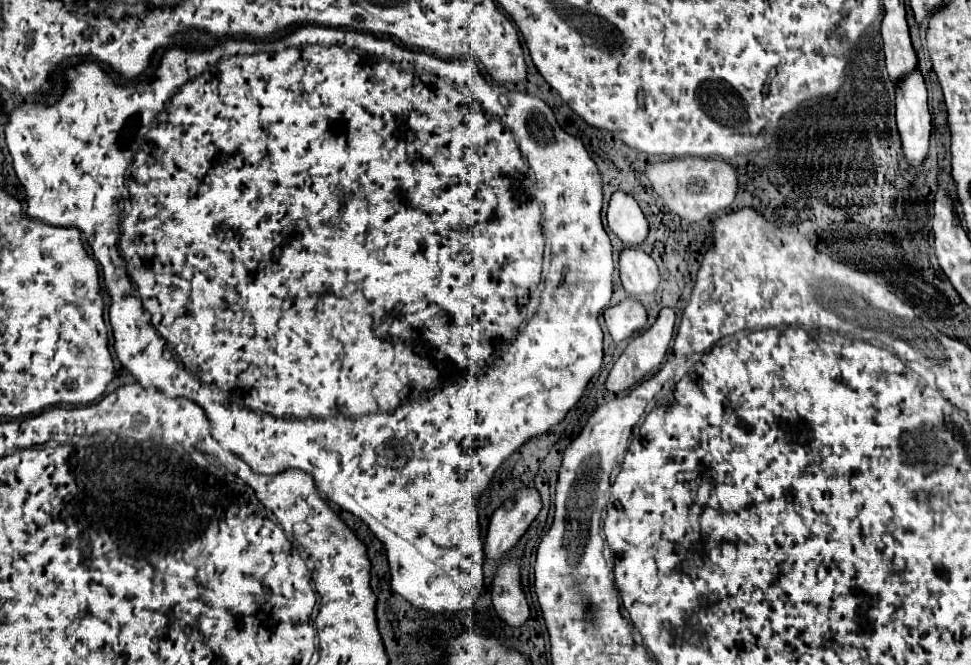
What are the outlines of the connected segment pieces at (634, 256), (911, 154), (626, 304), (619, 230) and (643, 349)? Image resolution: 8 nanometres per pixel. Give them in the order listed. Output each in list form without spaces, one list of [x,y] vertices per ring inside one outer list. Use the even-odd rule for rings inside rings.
[[[623,247],[619,255],[619,269],[623,287],[629,295],[641,297],[655,293],[659,287],[659,269],[641,247]]]
[[[921,69],[905,75],[897,83],[897,127],[903,141],[903,151],[913,167],[919,167],[927,155],[931,115],[927,111],[927,89]]]
[[[627,297],[621,303],[607,307],[603,317],[605,317],[605,325],[615,343],[621,343],[621,341],[633,337],[647,323],[645,307],[633,297]]]
[[[613,193],[607,209],[607,221],[625,245],[639,245],[647,237],[647,219],[639,203],[629,193]]]
[[[663,307],[659,311],[659,317],[657,321],[645,329],[643,333],[635,335],[633,339],[629,339],[625,351],[621,353],[621,357],[617,359],[617,363],[613,365],[607,381],[605,381],[605,389],[611,391],[611,393],[621,393],[621,391],[627,391],[631,389],[633,385],[637,385],[649,371],[657,369],[665,357],[665,351],[669,347],[669,341],[671,341],[671,335],[673,335],[673,325],[675,325],[675,311],[671,307]]]

